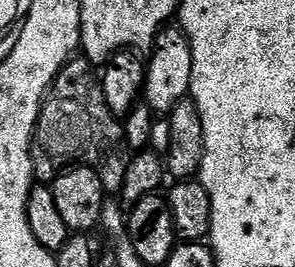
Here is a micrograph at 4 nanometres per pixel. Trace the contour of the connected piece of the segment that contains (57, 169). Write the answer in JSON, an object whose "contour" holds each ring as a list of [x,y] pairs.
{"contour":[[[75,56],[50,84],[42,110],[38,113],[32,156],[34,175],[39,182],[52,183],[69,169],[88,167],[100,175],[100,183],[107,194],[121,194],[132,150],[123,122],[112,115],[112,111],[108,111],[108,103],[104,103],[104,87],[96,67],[85,56]]]}

